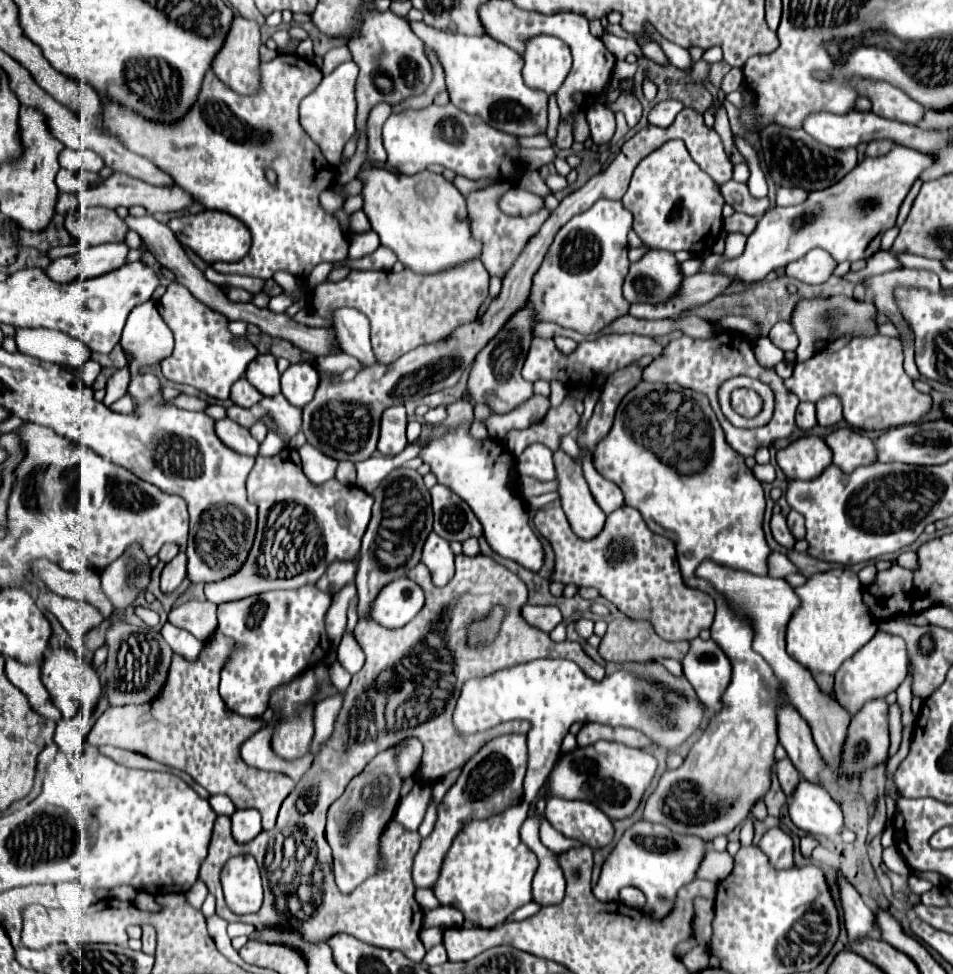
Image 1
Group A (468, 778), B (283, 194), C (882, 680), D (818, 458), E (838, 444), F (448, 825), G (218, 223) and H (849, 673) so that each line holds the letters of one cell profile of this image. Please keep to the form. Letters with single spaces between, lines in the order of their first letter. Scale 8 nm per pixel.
A F
B
C H
D
E
G

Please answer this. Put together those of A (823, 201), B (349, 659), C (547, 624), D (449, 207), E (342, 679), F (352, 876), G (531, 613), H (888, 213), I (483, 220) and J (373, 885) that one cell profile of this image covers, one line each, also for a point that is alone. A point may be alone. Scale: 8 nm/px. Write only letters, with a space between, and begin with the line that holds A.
A H
B
C G
D
E
F
I
J

